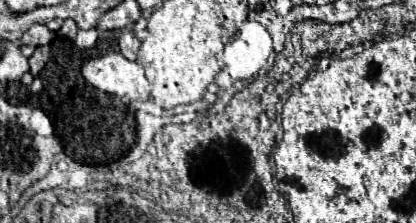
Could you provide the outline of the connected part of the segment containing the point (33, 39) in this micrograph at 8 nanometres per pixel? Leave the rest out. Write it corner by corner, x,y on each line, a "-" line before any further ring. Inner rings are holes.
32,24
22,36
22,44
42,46
42,44
50,44
52,38
54,38
54,32
48,30
44,24

